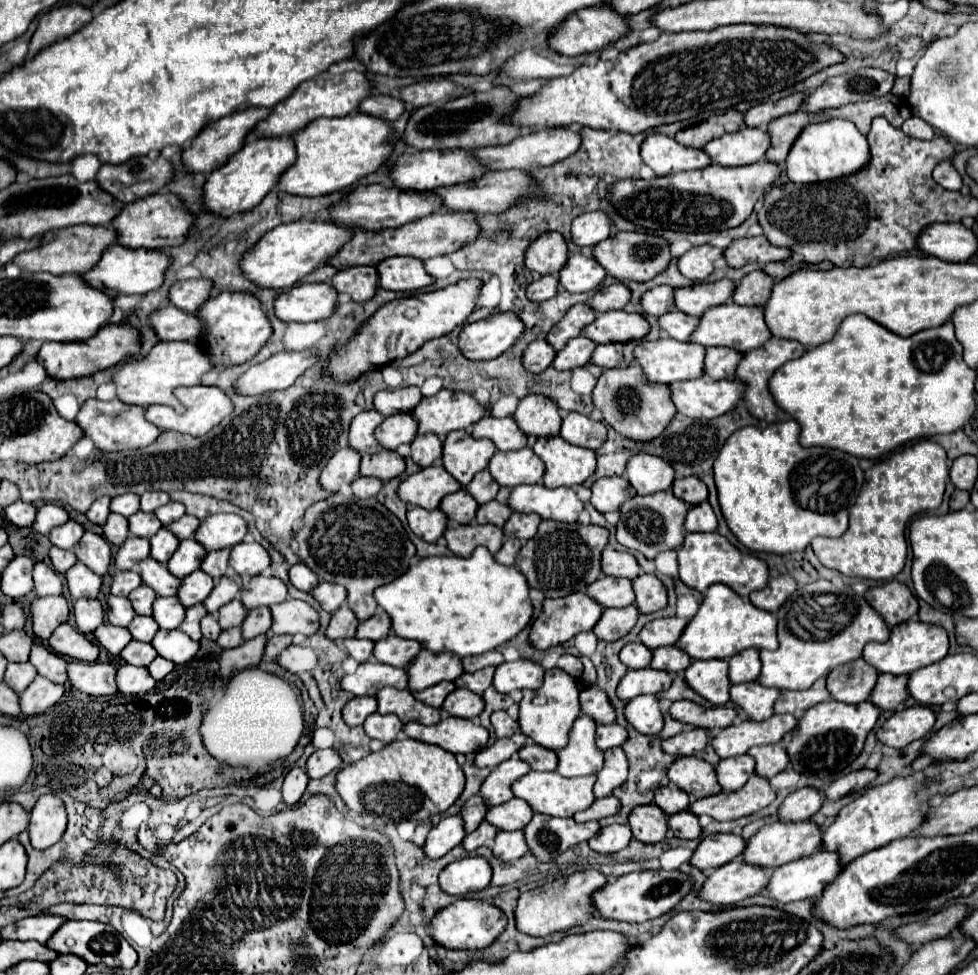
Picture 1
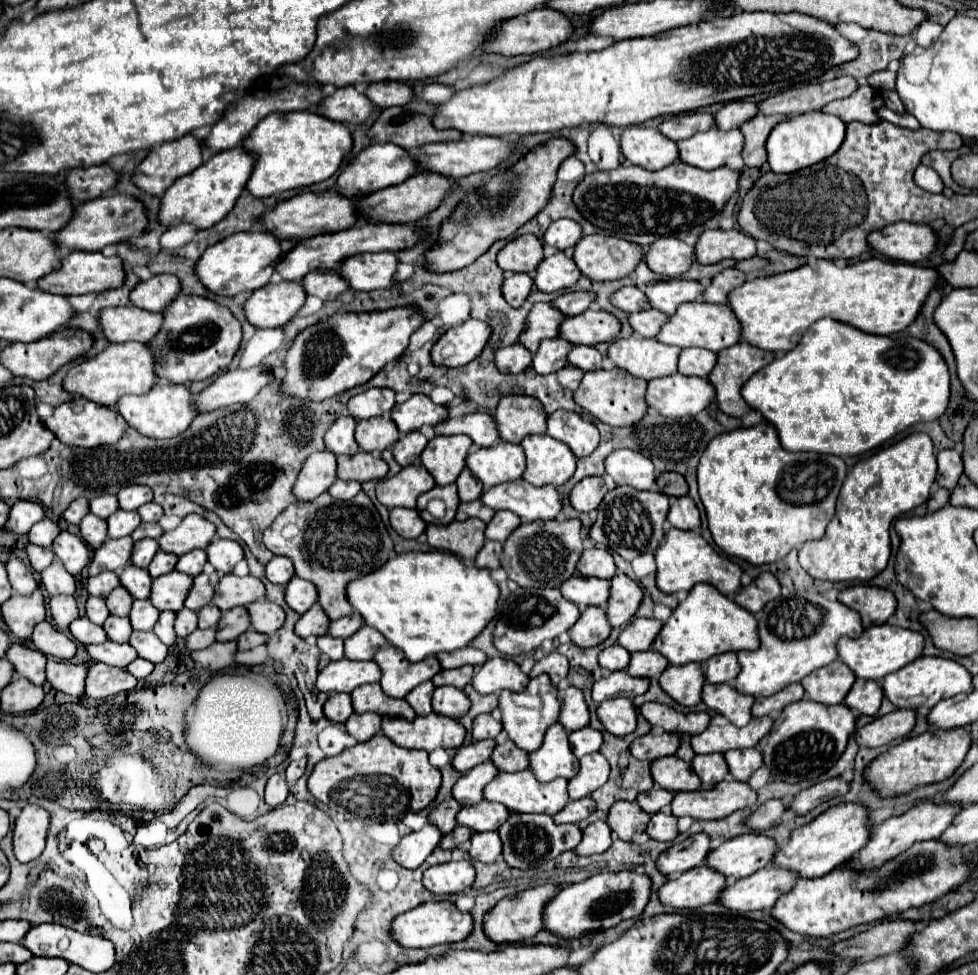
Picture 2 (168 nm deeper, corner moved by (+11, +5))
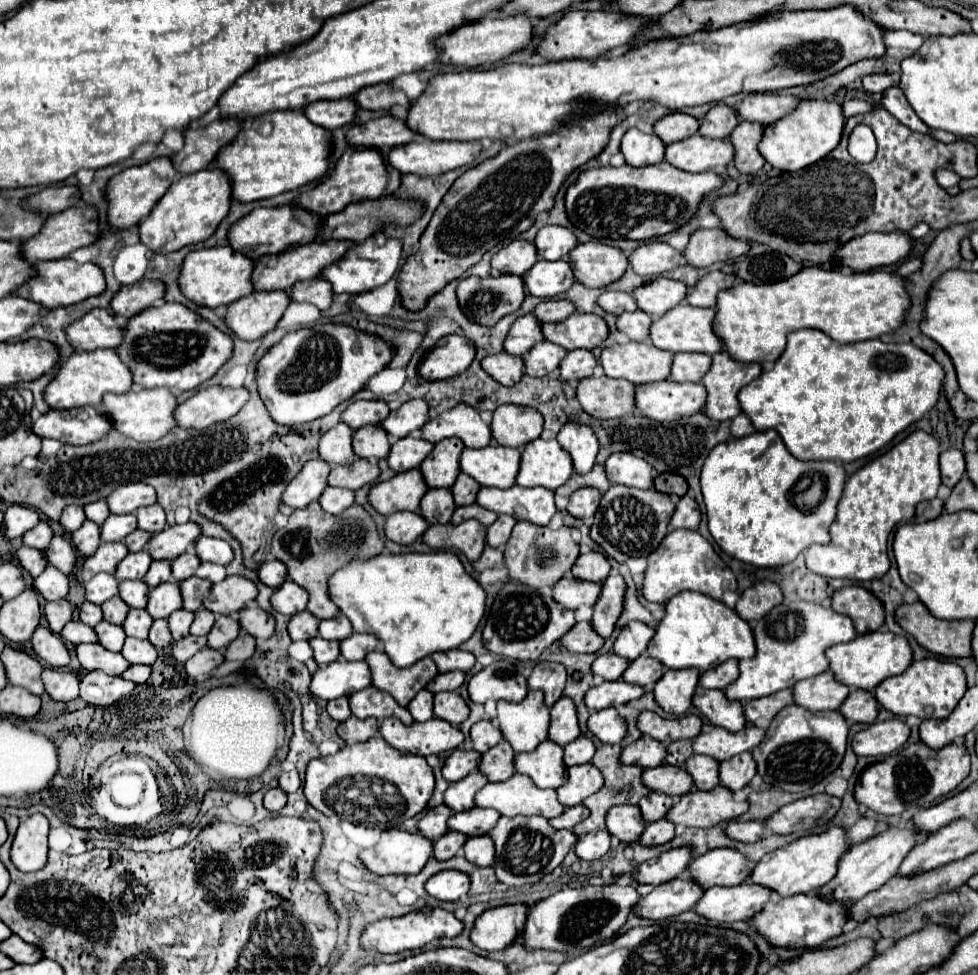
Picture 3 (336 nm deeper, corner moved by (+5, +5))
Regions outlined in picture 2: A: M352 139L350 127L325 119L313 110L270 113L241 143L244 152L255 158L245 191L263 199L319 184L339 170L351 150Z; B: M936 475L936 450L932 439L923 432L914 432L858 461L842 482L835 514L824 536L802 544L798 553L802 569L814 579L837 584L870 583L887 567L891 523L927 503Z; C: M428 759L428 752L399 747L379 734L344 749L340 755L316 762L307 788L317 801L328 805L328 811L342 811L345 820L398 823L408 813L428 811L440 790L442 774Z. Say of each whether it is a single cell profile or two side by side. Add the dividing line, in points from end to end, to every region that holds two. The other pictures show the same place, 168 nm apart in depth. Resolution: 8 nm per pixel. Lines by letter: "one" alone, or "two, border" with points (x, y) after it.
A: one
B: one
C: one

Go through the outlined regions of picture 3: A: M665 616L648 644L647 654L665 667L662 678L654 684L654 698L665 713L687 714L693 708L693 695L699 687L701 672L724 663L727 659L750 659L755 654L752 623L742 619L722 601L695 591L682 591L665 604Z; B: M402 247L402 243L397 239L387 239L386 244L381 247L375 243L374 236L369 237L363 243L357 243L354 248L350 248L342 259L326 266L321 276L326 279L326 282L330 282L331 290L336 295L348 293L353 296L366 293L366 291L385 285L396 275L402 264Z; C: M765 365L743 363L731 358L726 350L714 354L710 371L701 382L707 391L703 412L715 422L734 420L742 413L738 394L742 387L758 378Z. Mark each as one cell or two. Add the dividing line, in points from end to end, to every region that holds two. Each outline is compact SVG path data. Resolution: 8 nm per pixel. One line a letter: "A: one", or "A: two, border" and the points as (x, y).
A: two, border (666, 669), (694, 667), (701, 671)
B: one
C: one

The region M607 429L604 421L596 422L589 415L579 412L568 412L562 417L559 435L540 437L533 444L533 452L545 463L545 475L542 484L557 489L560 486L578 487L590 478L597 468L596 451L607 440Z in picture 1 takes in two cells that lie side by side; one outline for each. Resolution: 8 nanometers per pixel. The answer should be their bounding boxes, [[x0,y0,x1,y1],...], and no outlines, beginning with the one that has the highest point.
[[559,411,608,451],[532,435,597,489]]

